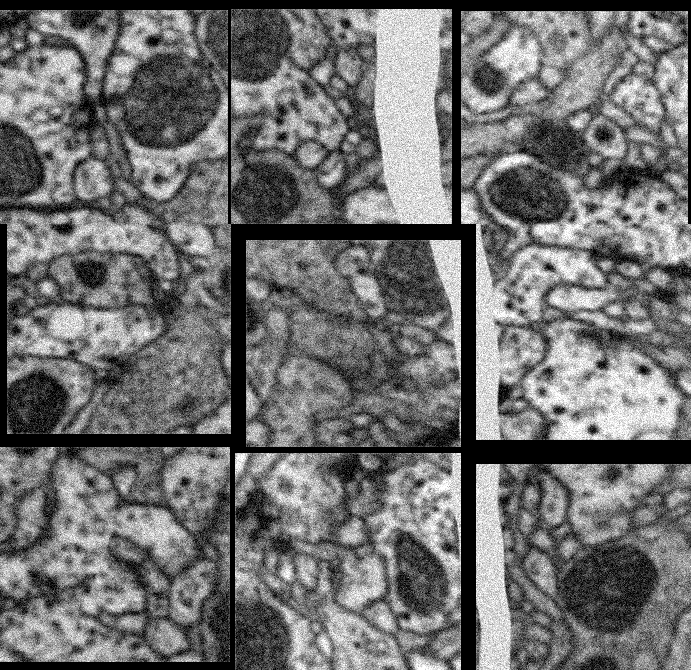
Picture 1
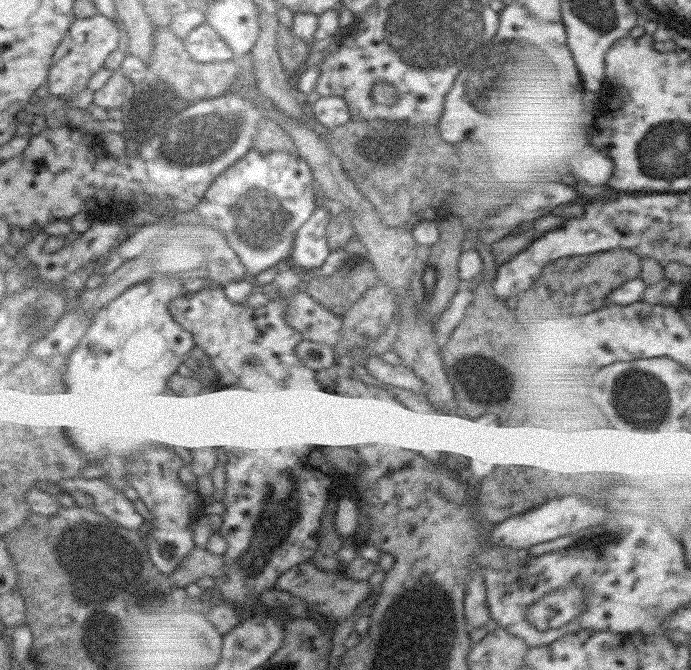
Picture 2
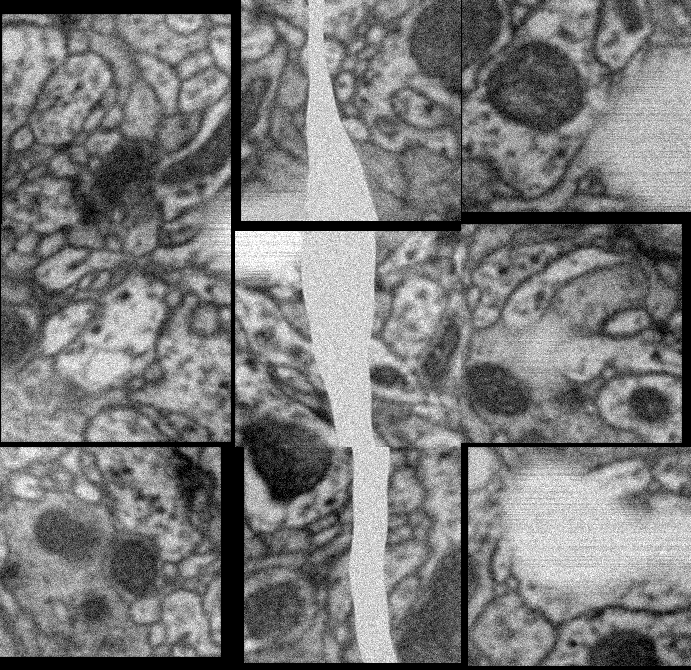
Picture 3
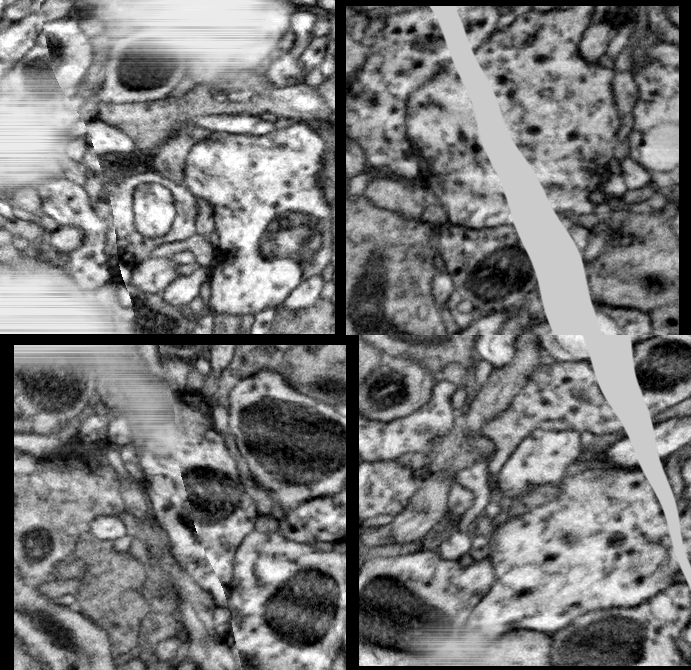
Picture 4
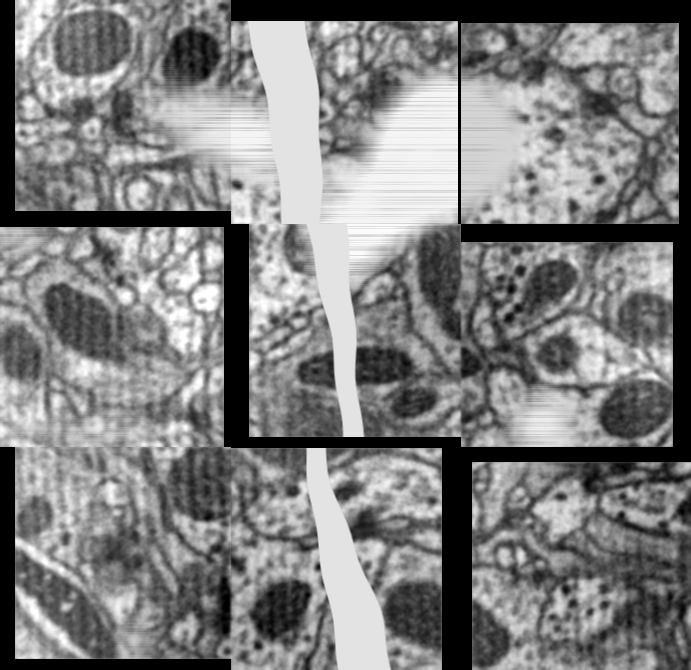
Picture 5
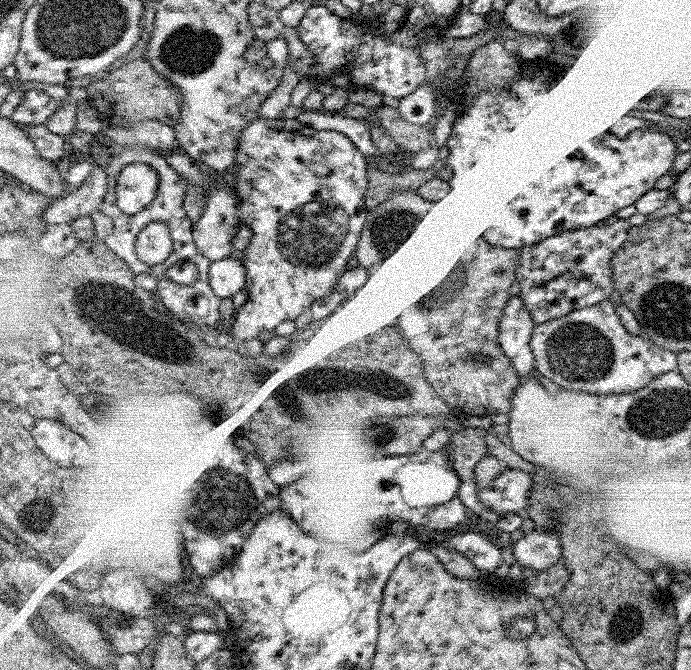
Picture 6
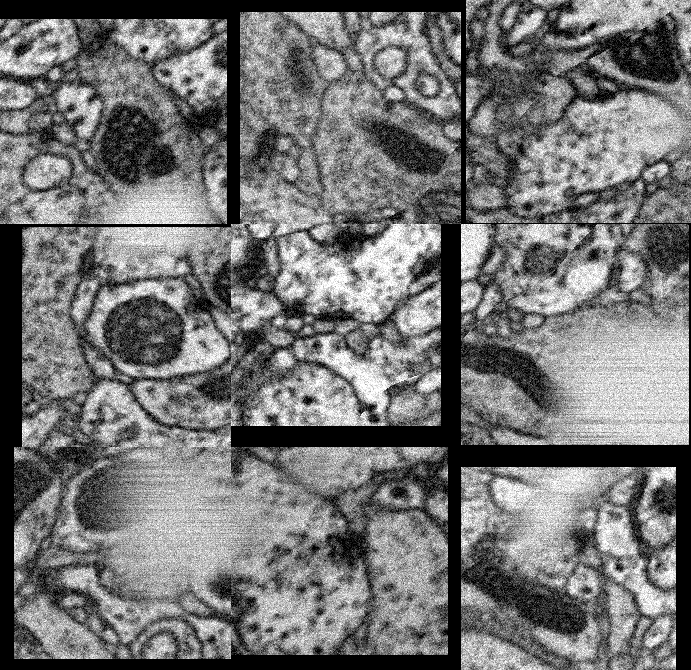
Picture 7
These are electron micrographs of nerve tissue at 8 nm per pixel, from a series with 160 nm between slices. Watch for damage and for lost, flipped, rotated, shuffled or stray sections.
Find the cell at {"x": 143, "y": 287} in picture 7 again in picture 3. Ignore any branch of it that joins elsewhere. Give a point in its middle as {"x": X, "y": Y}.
{"x": 624, "y": 324}

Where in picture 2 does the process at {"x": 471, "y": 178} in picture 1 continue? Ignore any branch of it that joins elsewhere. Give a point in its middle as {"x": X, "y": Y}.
{"x": 270, "y": 136}

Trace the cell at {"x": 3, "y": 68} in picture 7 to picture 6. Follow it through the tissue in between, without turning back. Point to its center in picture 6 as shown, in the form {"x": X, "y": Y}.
{"x": 510, "y": 495}

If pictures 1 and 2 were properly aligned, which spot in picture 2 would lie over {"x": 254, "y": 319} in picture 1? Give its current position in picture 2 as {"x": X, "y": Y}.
{"x": 416, "y": 263}

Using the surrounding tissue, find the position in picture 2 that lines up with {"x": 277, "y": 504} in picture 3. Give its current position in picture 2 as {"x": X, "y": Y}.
{"x": 274, "y": 535}

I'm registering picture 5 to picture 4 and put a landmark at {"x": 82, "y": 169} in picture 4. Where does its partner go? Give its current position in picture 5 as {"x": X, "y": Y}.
{"x": 103, "y": 142}

